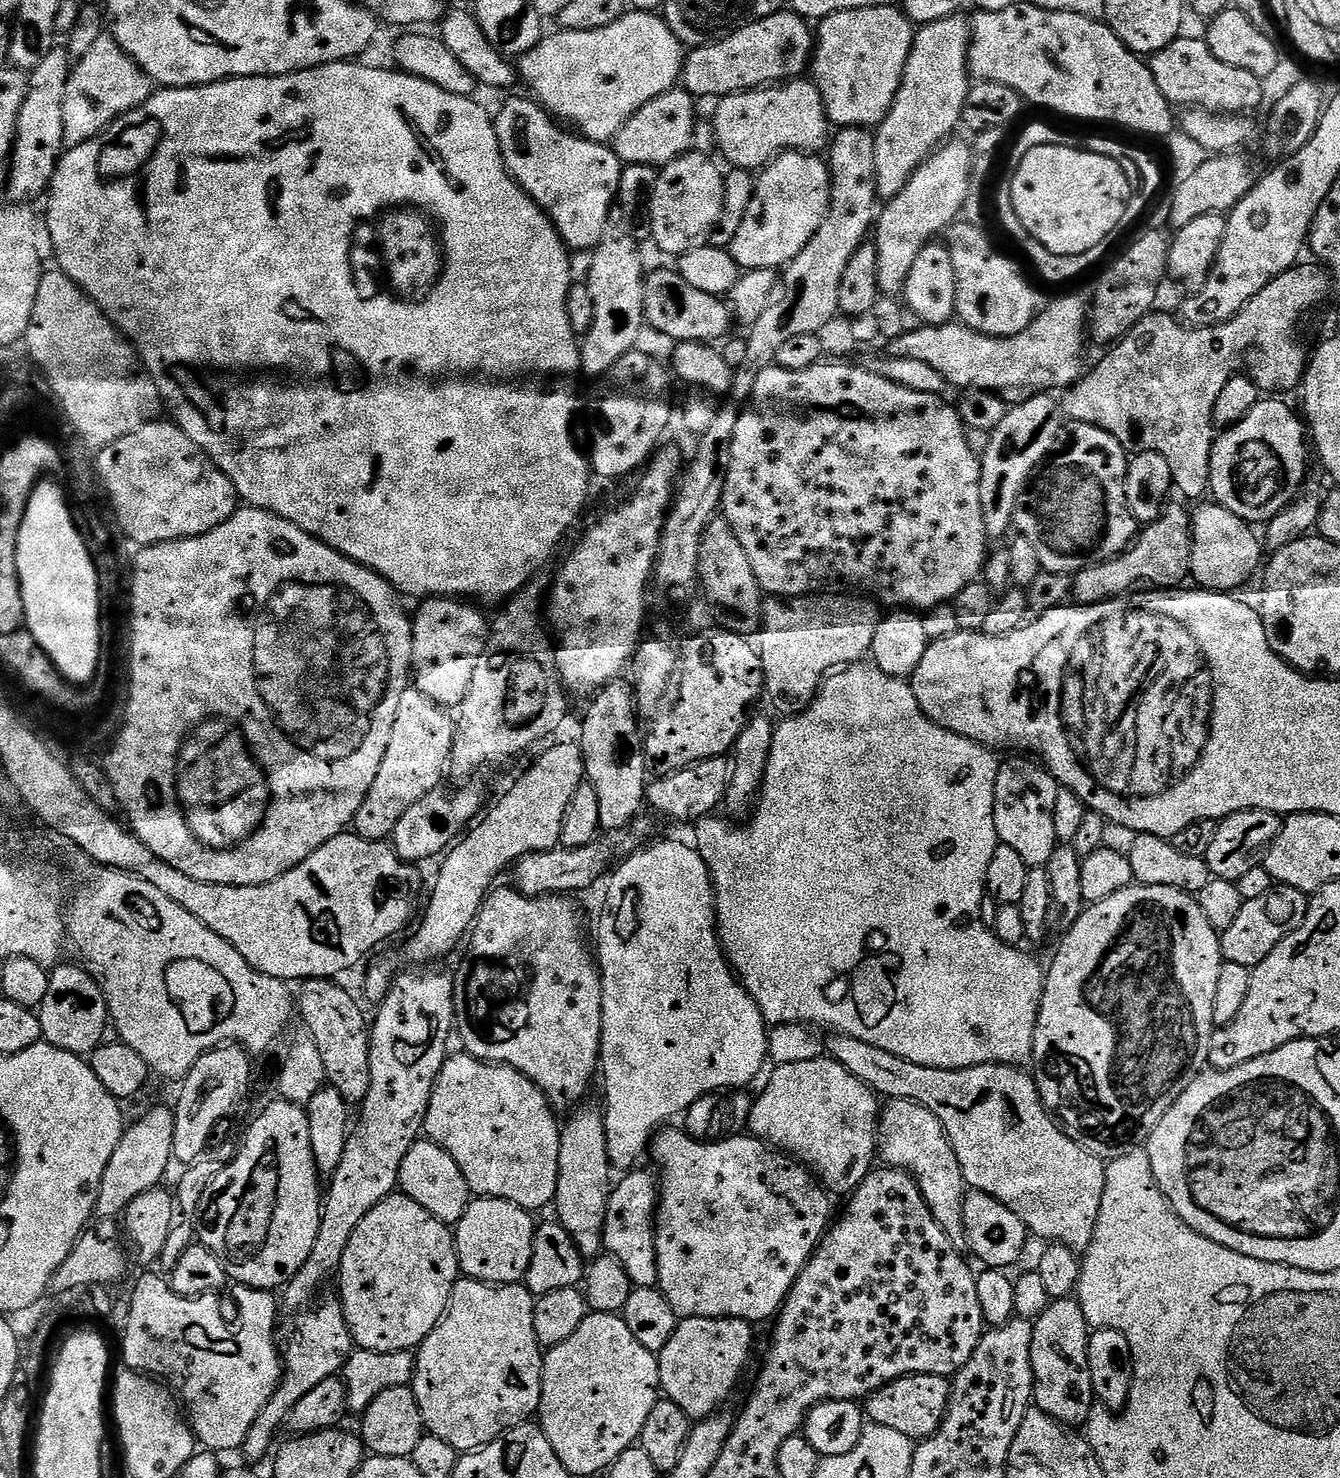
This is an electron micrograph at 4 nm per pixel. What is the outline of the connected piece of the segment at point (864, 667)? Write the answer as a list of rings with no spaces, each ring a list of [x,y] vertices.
[[[861,662],[849,664],[839,670],[833,671],[820,686],[820,691],[812,699],[812,703],[804,709],[789,715],[787,718],[775,725],[774,742],[770,750],[770,758],[766,766],[764,780],[760,784],[758,799],[754,804],[754,811],[747,817],[748,824],[741,828],[735,828],[733,821],[719,820],[719,815],[713,814],[704,817],[695,825],[696,840],[694,847],[706,862],[708,873],[712,875],[712,887],[716,889],[716,926],[720,937],[720,947],[724,949],[725,957],[732,965],[744,989],[754,998],[754,1002],[762,1010],[764,1022],[769,1026],[777,1024],[800,1024],[813,1026],[817,1024],[820,1028],[832,1028],[833,1033],[856,1038],[866,1042],[870,1046],[876,1046],[878,1050],[886,1050],[906,1062],[918,1062],[918,1066],[934,1066],[954,1070],[955,1068],[969,1068],[979,1064],[1014,1064],[1019,1065],[1020,1060],[1029,1059],[1032,1056],[1032,1043],[1036,1033],[1036,1019],[1040,1016],[1040,999],[1044,993],[1045,969],[1032,956],[1027,956],[1020,946],[1013,946],[1002,942],[996,936],[995,931],[984,923],[980,916],[980,907],[986,895],[984,883],[986,874],[992,865],[994,850],[997,846],[996,827],[994,826],[994,800],[996,798],[996,779],[1000,773],[998,767],[998,756],[993,749],[977,744],[975,740],[967,740],[965,736],[954,734],[950,729],[943,728],[925,714],[918,698],[914,694],[911,683],[899,676],[892,676],[886,670],[882,670],[875,662]]]

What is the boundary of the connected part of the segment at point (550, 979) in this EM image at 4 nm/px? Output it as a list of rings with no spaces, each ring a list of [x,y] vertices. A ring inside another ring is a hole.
[[[508,887],[508,888],[504,888],[504,889],[502,889],[502,890],[501,890],[501,892],[496,892],[496,891],[493,891],[493,892],[492,892],[492,893],[491,893],[491,895],[489,895],[489,896],[488,896],[488,897],[487,897],[487,899],[485,899],[485,901],[484,901],[484,907],[483,907],[483,908],[481,908],[481,909],[480,909],[480,915],[479,915],[479,916],[477,916],[477,918],[476,918],[476,922],[475,922],[475,925],[474,925],[474,931],[473,931],[473,932],[472,932],[472,933],[471,933],[471,936],[470,936],[470,941],[471,941],[471,940],[472,940],[472,952],[473,952],[473,954],[474,954],[474,955],[476,955],[476,956],[477,956],[477,958],[478,958],[478,959],[480,959],[480,960],[493,960],[493,964],[480,964],[480,965],[478,965],[478,966],[477,966],[477,968],[476,968],[476,969],[474,969],[474,970],[473,970],[473,972],[472,972],[472,977],[470,977],[470,978],[469,978],[469,980],[468,980],[468,1028],[467,1028],[467,1027],[465,1027],[465,1028],[464,1028],[464,1029],[463,1029],[463,1034],[464,1034],[464,1036],[465,1036],[465,1046],[466,1046],[466,1048],[467,1048],[467,1055],[470,1055],[470,1056],[473,1056],[473,1057],[474,1057],[474,1058],[475,1058],[475,1060],[482,1060],[482,1061],[485,1061],[485,1062],[487,1062],[487,1063],[490,1063],[490,1064],[503,1064],[503,1065],[504,1065],[504,1067],[506,1067],[506,1068],[513,1068],[513,1069],[514,1069],[514,1070],[516,1070],[516,1071],[518,1071],[518,1072],[520,1072],[520,1073],[521,1073],[521,1074],[522,1074],[522,1075],[524,1075],[524,1076],[525,1076],[525,1077],[526,1077],[526,1078],[530,1078],[530,1079],[531,1079],[531,1080],[532,1080],[532,1081],[534,1081],[534,1082],[535,1082],[535,1083],[536,1083],[536,1084],[537,1084],[537,1085],[538,1085],[538,1086],[539,1086],[539,1087],[540,1087],[540,1088],[541,1088],[541,1089],[542,1089],[542,1091],[543,1091],[543,1092],[544,1092],[544,1096],[545,1096],[545,1098],[546,1098],[546,1099],[548,1099],[548,1102],[549,1102],[549,1104],[551,1104],[551,1105],[552,1105],[552,1107],[553,1107],[553,1109],[555,1109],[555,1111],[556,1111],[556,1112],[557,1112],[557,1113],[560,1113],[560,1114],[563,1114],[563,1112],[564,1112],[564,1111],[566,1111],[566,1110],[567,1110],[567,1108],[572,1108],[572,1107],[573,1107],[573,1108],[572,1108],[572,1109],[575,1109],[575,1108],[576,1108],[576,1107],[577,1107],[577,1105],[576,1105],[576,1106],[575,1106],[575,1104],[576,1104],[576,1103],[578,1103],[578,1102],[579,1102],[579,1100],[580,1100],[580,1099],[582,1099],[582,1098],[583,1098],[583,1096],[584,1096],[584,1095],[586,1095],[586,1094],[587,1094],[587,1092],[588,1092],[588,1087],[590,1087],[590,1086],[591,1086],[591,1084],[592,1084],[592,1079],[594,1079],[594,1078],[595,1078],[595,1076],[596,1076],[596,1079],[597,1079],[597,1076],[598,1076],[598,1069],[599,1069],[599,1068],[600,1068],[600,1039],[601,1039],[601,1038],[602,1038],[602,986],[601,986],[601,985],[600,985],[600,969],[599,969],[599,967],[597,967],[597,965],[596,965],[596,964],[595,964],[595,963],[592,963],[592,964],[588,964],[588,956],[587,956],[587,954],[586,954],[586,953],[584,953],[584,944],[583,944],[583,942],[582,942],[582,941],[580,941],[580,940],[579,940],[579,938],[578,938],[578,937],[576,937],[576,936],[575,936],[575,934],[574,934],[574,933],[572,933],[572,932],[564,932],[564,933],[560,933],[560,931],[562,931],[562,930],[563,930],[563,928],[564,928],[564,924],[563,924],[563,922],[562,922],[562,921],[560,921],[560,912],[559,912],[559,908],[560,908],[560,904],[559,904],[559,902],[558,902],[558,901],[556,901],[556,900],[559,900],[559,899],[556,899],[556,898],[552,898],[552,899],[548,899],[548,898],[529,898],[529,897],[527,897],[527,896],[524,896],[524,895],[522,895],[522,894],[521,894],[521,892],[517,892],[517,891],[515,891],[515,890],[513,890],[513,889],[512,889],[512,888],[511,888],[511,887]],[[547,932],[556,932],[556,933],[554,933],[554,934],[553,934],[553,936],[552,936],[552,941],[550,941],[550,942],[549,942],[549,944],[548,944],[548,945],[546,945],[546,946],[545,946],[545,948],[532,948],[532,949],[530,949],[530,950],[529,950],[529,952],[528,952],[528,956],[529,956],[529,958],[530,958],[530,959],[532,959],[532,993],[530,993],[530,994],[529,994],[529,996],[528,996],[528,1001],[526,1001],[526,1002],[525,1002],[525,1004],[524,1004],[524,1009],[522,1009],[522,1010],[521,1010],[521,1012],[520,1012],[520,1016],[516,1016],[516,1008],[515,1008],[515,1006],[514,1006],[514,1005],[512,1005],[512,1004],[508,1004],[508,1005],[506,1005],[506,1006],[505,1006],[505,1008],[504,1008],[504,991],[506,991],[506,990],[507,990],[507,988],[508,988],[508,976],[507,976],[507,974],[506,974],[506,973],[504,973],[504,964],[503,964],[503,960],[512,960],[512,959],[514,959],[514,958],[515,958],[515,956],[516,956],[516,955],[518,955],[518,954],[519,954],[519,952],[520,952],[520,947],[522,947],[522,946],[523,946],[523,944],[536,944],[536,943],[538,943],[538,942],[539,942],[539,940],[540,940],[540,936],[544,936],[544,935],[546,935],[546,934],[547,934]],[[503,1008],[504,1008],[504,1016],[505,1016],[505,1020],[504,1020],[504,1021],[502,1021],[502,1022],[501,1022],[501,1024],[500,1024],[500,1011],[502,1011],[502,1010],[503,1010]]]

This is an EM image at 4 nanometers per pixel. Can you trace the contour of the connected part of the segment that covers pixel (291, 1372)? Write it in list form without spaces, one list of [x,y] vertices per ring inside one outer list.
[[[332,1294],[325,1300],[315,1301],[316,1309],[304,1320],[304,1325],[292,1336],[292,1341],[286,1348],[286,1367],[284,1378],[281,1380],[274,1398],[266,1404],[266,1410],[258,1414],[254,1426],[250,1428],[250,1434],[246,1436],[246,1442],[242,1449],[242,1455],[248,1460],[260,1460],[268,1451],[273,1451],[272,1443],[276,1440],[280,1428],[285,1427],[290,1410],[314,1390],[322,1382],[339,1377],[344,1371],[346,1362],[354,1351],[354,1341],[350,1334],[350,1326],[346,1322],[344,1307],[340,1305],[339,1295]]]

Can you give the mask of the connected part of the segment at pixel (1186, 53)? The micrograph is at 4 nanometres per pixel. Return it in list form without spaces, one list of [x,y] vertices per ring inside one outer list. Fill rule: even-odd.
[[[1207,39],[1175,40],[1166,50],[1158,50],[1147,61],[1147,66],[1154,74],[1158,90],[1168,99],[1169,105],[1188,104],[1192,108],[1203,108],[1221,114],[1240,114],[1244,108],[1252,108],[1260,100],[1261,77],[1250,70],[1230,66],[1214,58]]]

